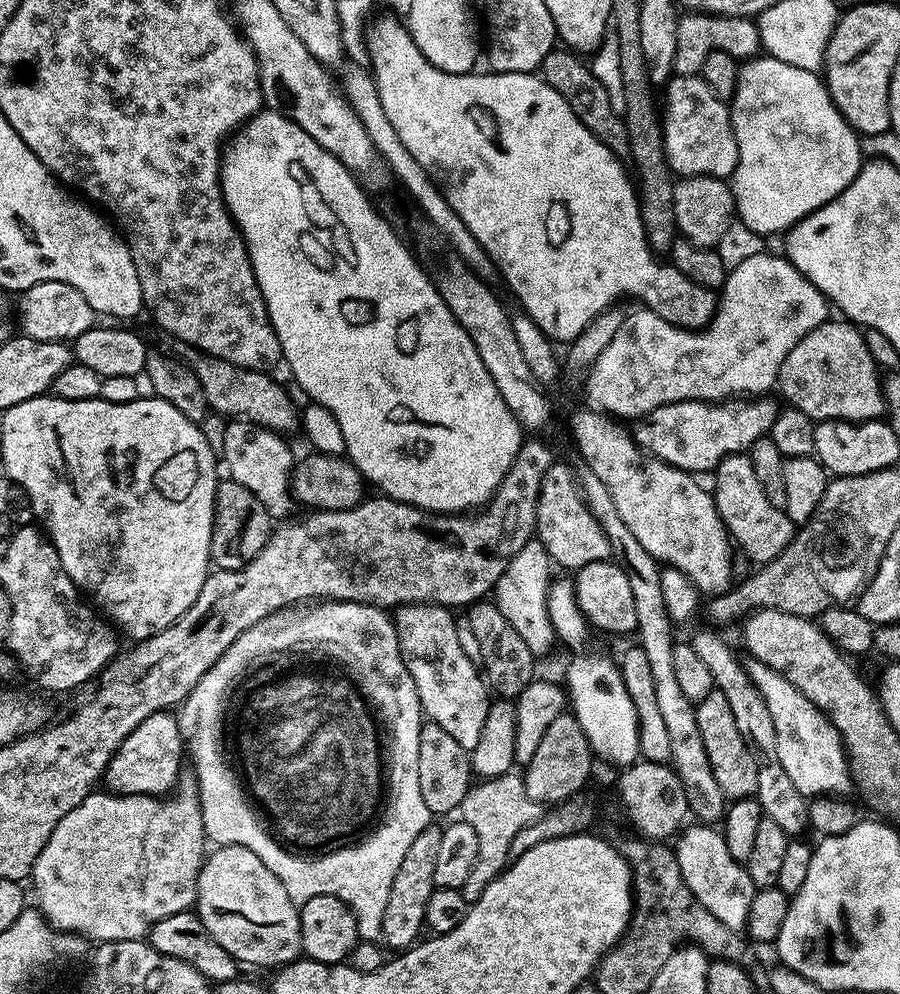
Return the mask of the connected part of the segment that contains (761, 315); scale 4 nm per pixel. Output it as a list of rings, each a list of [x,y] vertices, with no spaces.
[[[765,250],[754,254],[754,258],[746,258],[746,262],[742,262],[739,266],[730,269],[727,278],[724,280],[723,288],[718,292],[718,303],[716,306],[716,315],[712,317],[712,321],[708,323],[707,328],[699,330],[689,330],[687,328],[679,328],[670,322],[666,322],[666,318],[658,318],[658,314],[647,310],[639,310],[640,312],[629,311],[625,315],[622,322],[622,330],[618,330],[618,334],[614,334],[610,346],[606,346],[606,350],[602,350],[602,354],[598,354],[598,362],[593,366],[591,374],[588,375],[586,381],[586,389],[588,388],[588,396],[593,400],[597,409],[603,410],[605,413],[611,414],[616,418],[635,418],[644,416],[650,410],[654,410],[663,404],[670,402],[682,402],[683,400],[707,400],[709,402],[719,402],[729,398],[755,398],[771,393],[771,388],[777,387],[780,379],[780,367],[782,362],[786,362],[786,354],[790,354],[790,350],[794,350],[794,346],[798,346],[798,342],[806,334],[810,334],[810,330],[814,330],[830,316],[830,305],[828,299],[818,290],[818,286],[814,286],[814,282],[810,282],[801,272],[788,261],[787,255],[771,256],[771,251]]]

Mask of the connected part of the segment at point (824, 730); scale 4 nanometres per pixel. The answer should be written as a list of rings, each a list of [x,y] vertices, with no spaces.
[[[749,659],[746,667],[754,686],[758,686],[762,698],[766,698],[766,707],[778,734],[778,758],[787,776],[793,780],[794,787],[806,798],[847,793],[844,791],[853,787],[848,758],[842,738],[826,714],[822,714],[822,710],[818,710],[818,706],[814,706],[802,690],[786,682],[778,670],[770,670],[770,666],[754,659]]]

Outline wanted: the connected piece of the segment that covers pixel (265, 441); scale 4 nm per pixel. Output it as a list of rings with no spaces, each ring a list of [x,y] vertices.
[[[232,420],[224,428],[224,456],[222,452],[222,464],[228,467],[227,475],[234,482],[242,482],[242,486],[246,486],[246,490],[250,490],[250,494],[254,494],[254,498],[258,498],[258,502],[264,507],[269,517],[276,516],[287,517],[288,511],[294,508],[294,497],[290,487],[290,473],[294,467],[294,455],[288,449],[288,444],[283,435],[279,432],[272,432],[268,428],[263,428],[257,424],[252,424],[248,420]]]

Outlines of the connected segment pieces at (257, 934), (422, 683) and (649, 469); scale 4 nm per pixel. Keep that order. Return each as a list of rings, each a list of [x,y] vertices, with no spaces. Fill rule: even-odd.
[[[225,844],[212,851],[207,853],[200,867],[194,905],[202,926],[210,930],[210,938],[214,938],[214,942],[218,942],[218,946],[222,946],[222,950],[228,951],[241,965],[253,964],[256,968],[275,970],[301,959],[300,909],[290,894],[286,894],[286,886],[282,886],[282,882],[270,874],[270,866],[266,866],[266,862],[262,862],[254,850],[246,850],[246,846]]]
[[[405,604],[395,609],[394,619],[402,662],[406,662],[410,678],[414,678],[414,686],[418,690],[418,698],[425,717],[431,723],[442,726],[446,734],[452,735],[458,741],[458,746],[469,750],[478,746],[478,738],[482,734],[482,722],[486,722],[488,713],[490,689],[481,669],[466,658],[465,651],[458,644],[457,617],[449,609],[441,608],[438,604]]]
[[[600,410],[592,412],[576,412],[572,416],[572,440],[580,451],[583,467],[590,469],[598,478],[602,478],[606,490],[614,497],[614,507],[622,522],[626,522],[630,534],[638,538],[641,546],[650,553],[661,565],[677,568],[690,578],[696,591],[705,597],[722,596],[733,587],[732,552],[734,544],[728,532],[724,529],[722,518],[718,514],[716,504],[712,501],[711,491],[699,484],[697,477],[691,472],[670,466],[648,452],[643,452],[632,440],[632,433],[624,428],[619,419],[605,414]]]

